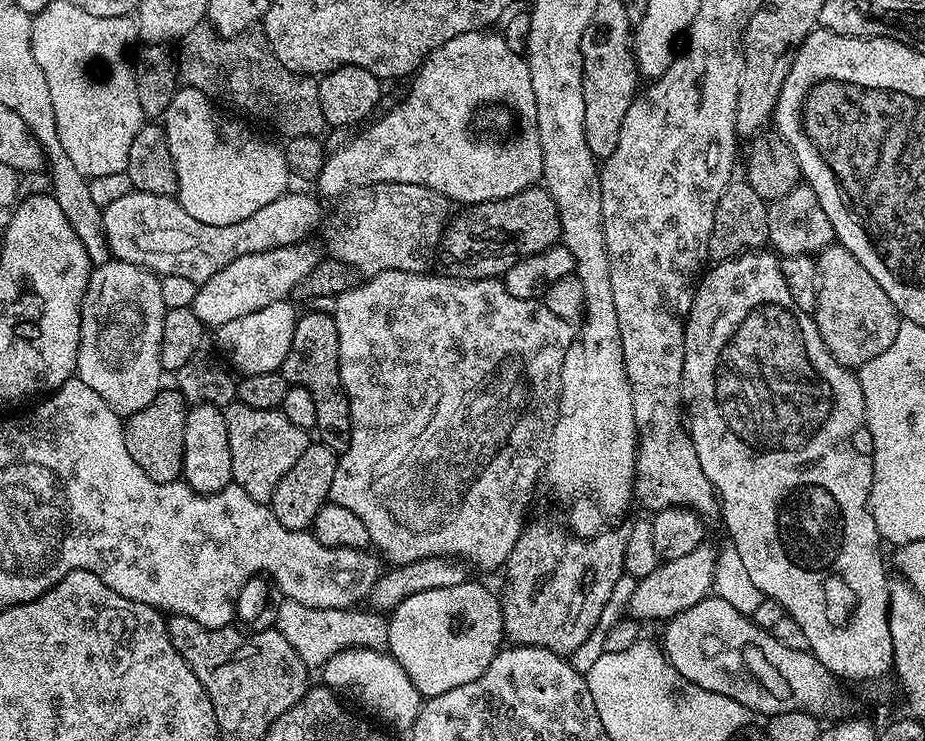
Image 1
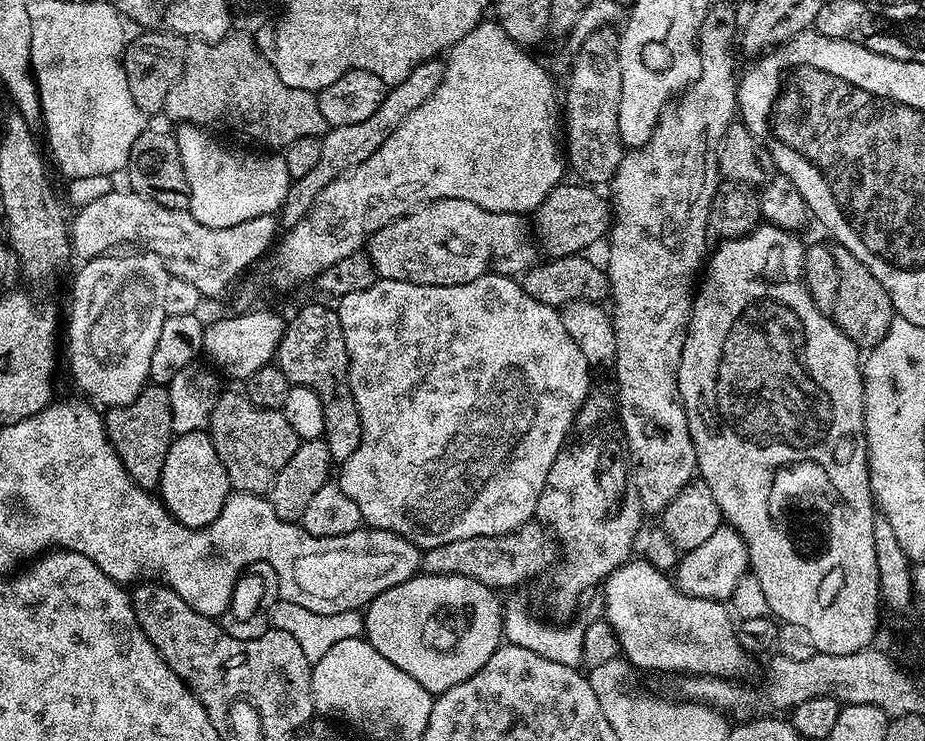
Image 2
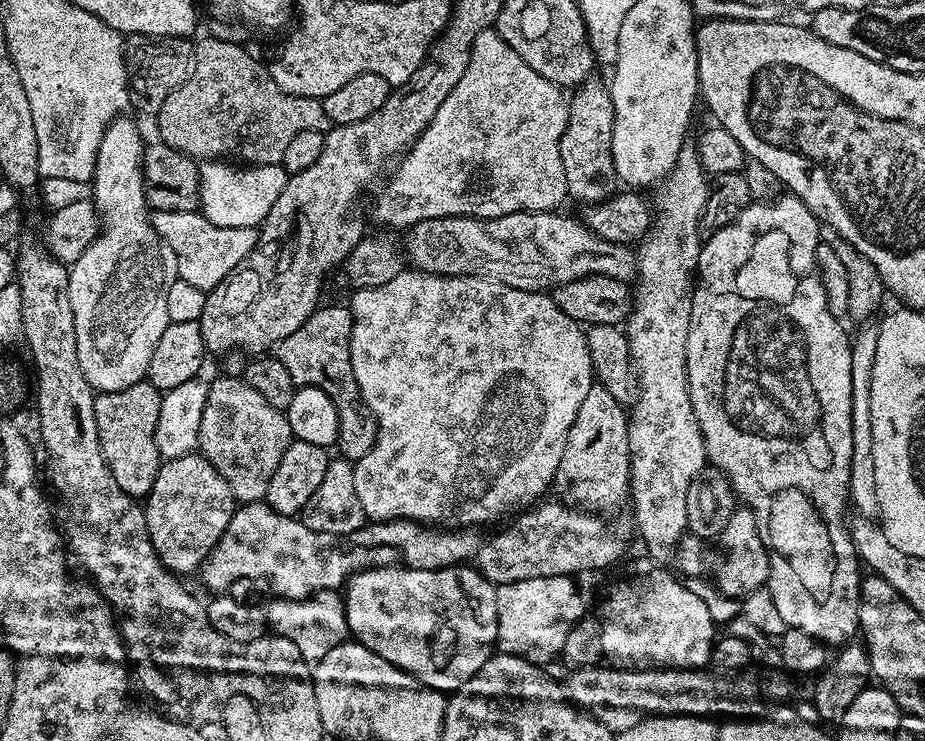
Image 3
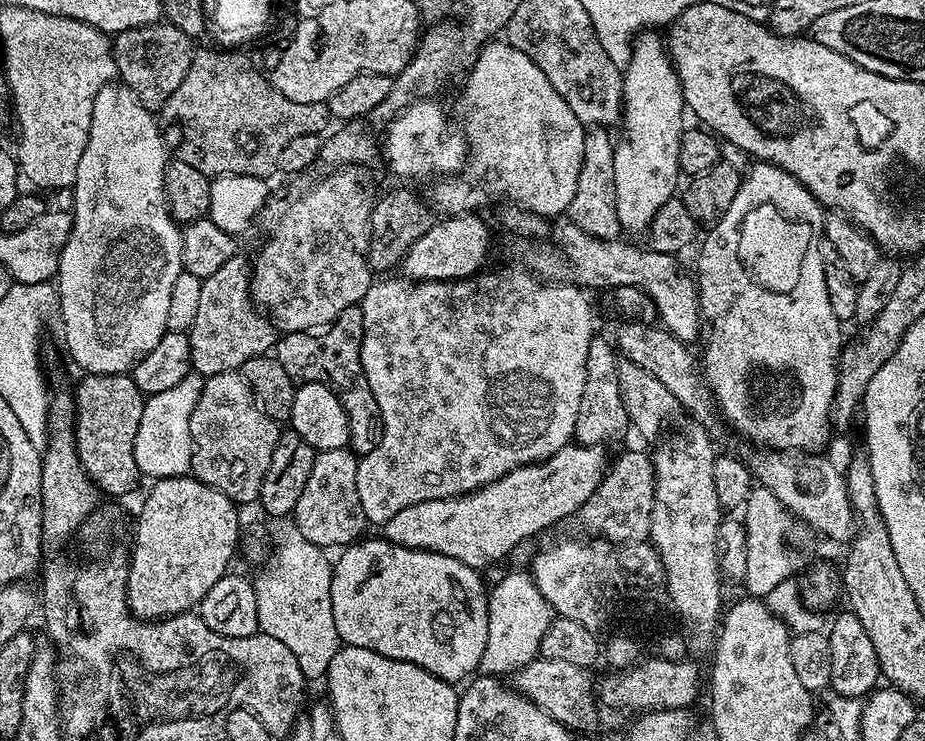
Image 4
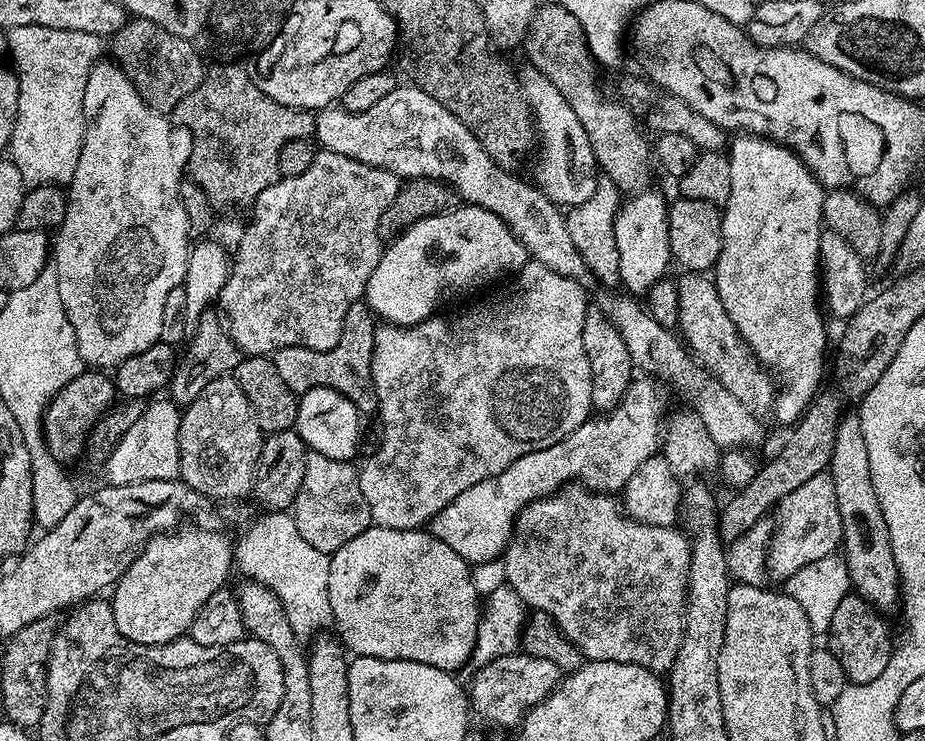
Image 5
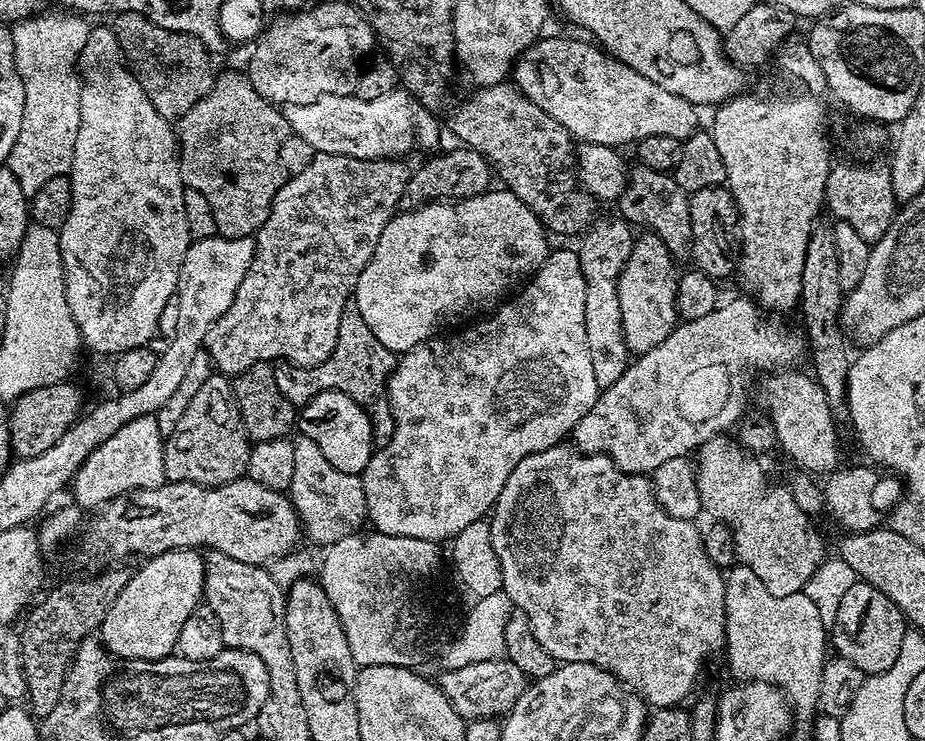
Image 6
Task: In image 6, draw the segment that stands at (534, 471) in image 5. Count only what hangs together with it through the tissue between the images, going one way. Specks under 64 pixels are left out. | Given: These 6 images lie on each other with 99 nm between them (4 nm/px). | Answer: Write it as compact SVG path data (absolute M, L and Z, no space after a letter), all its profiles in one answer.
M755 299L748 300L732 300L728 305L718 306L710 314L705 314L702 318L694 318L693 320L680 320L672 333L662 342L658 342L658 346L654 346L648 352L641 352L629 363L627 370L622 374L622 378L618 378L618 382L614 382L614 386L603 389L600 395L596 397L594 406L590 406L590 410L586 410L584 417L576 423L576 428L570 433L571 439L574 441L575 447L579 448L585 454L603 454L611 456L617 468L624 472L638 472L641 474L652 474L662 462L667 462L670 458L678 458L679 456L687 457L689 454L695 453L701 445L710 438L725 435L740 420L740 415L744 412L744 403L748 400L748 384L744 381L744 368L748 372L752 372L755 368L768 368L764 370L784 370L792 364L800 356L800 344L792 336L787 336L780 328L771 328L766 321L760 320L762 315L761 309L758 307Z

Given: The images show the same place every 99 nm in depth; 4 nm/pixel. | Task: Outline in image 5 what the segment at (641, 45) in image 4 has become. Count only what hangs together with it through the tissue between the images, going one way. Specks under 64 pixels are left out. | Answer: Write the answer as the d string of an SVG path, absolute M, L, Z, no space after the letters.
M645 190L629 195L620 205L614 224L614 240L618 242L620 284L629 293L647 294L660 280L665 279L668 263L674 257L670 246L668 210L670 204L660 192Z

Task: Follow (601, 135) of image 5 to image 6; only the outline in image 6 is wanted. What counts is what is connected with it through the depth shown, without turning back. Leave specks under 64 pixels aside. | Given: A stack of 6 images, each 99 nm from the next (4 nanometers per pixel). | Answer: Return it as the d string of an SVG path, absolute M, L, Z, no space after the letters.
M636 166L631 169L628 185L624 187L618 207L619 215L633 226L654 233L666 246L673 258L687 257L692 246L692 227L690 226L690 210L688 209L689 193L678 186L675 175L656 172L653 168Z

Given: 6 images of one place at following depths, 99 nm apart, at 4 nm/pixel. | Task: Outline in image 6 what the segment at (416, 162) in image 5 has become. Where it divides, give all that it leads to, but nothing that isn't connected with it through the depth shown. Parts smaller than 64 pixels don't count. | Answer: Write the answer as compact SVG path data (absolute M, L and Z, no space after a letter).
M399 88L379 98L364 100L353 95L322 95L310 103L294 103L283 107L284 117L293 135L306 140L318 154L338 154L359 160L389 160L407 157L414 148L433 151L442 138L440 124L427 105L407 89Z

